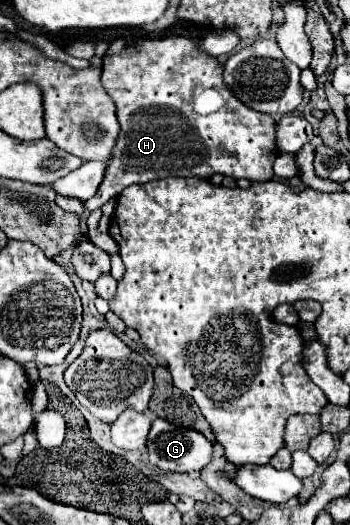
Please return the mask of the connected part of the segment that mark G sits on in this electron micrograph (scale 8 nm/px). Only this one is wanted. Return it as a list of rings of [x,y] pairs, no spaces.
[[[154,420],[148,436],[150,462],[172,472],[198,472],[212,458],[212,442],[192,428]]]

